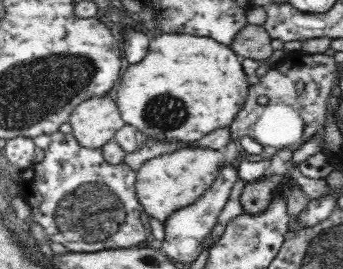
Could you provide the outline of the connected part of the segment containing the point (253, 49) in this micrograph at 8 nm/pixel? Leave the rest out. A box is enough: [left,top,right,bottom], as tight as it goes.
[230,24,274,60]

